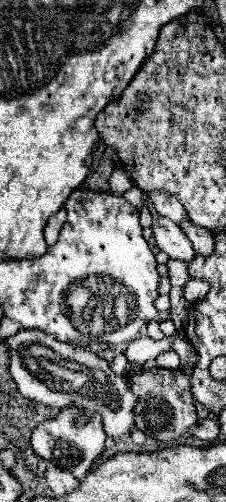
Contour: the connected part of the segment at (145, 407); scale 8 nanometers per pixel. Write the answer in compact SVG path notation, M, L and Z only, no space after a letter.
M154 368L142 372L140 376L130 380L130 388L140 398L140 402L136 404L136 428L142 430L146 436L168 444L178 440L198 424L194 398L190 392L190 378L180 370Z

